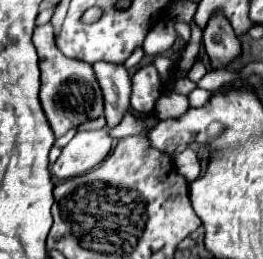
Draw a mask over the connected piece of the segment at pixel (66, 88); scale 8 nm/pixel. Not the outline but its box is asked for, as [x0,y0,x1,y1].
[33,25,103,137]

